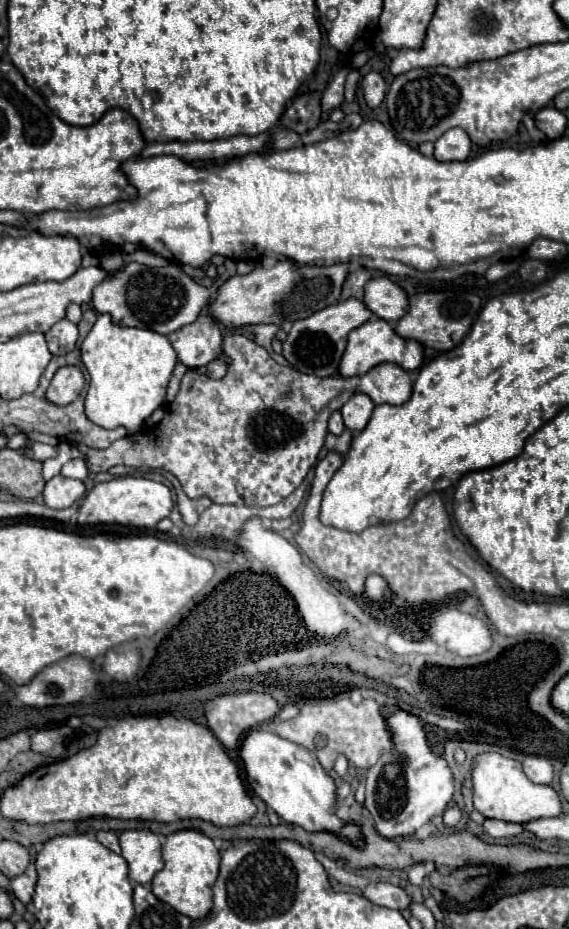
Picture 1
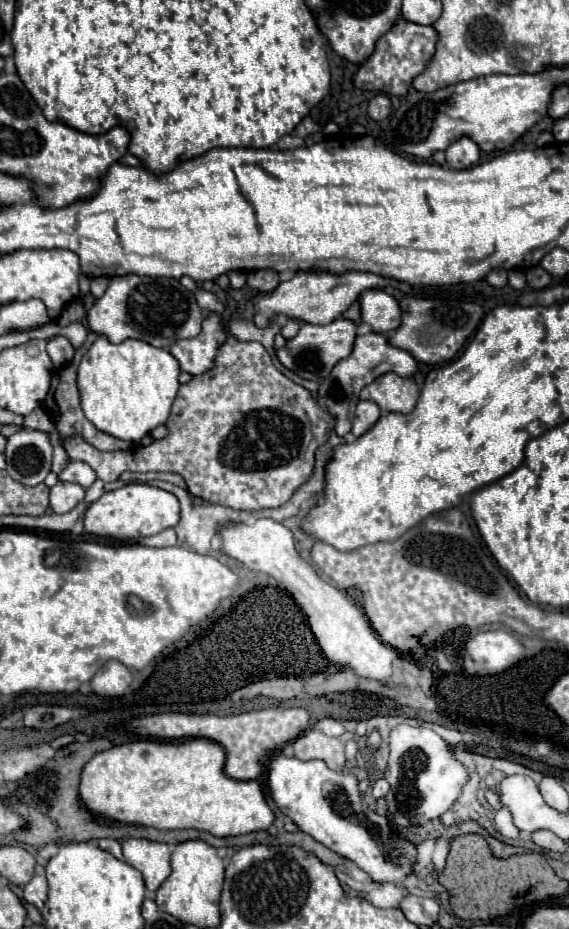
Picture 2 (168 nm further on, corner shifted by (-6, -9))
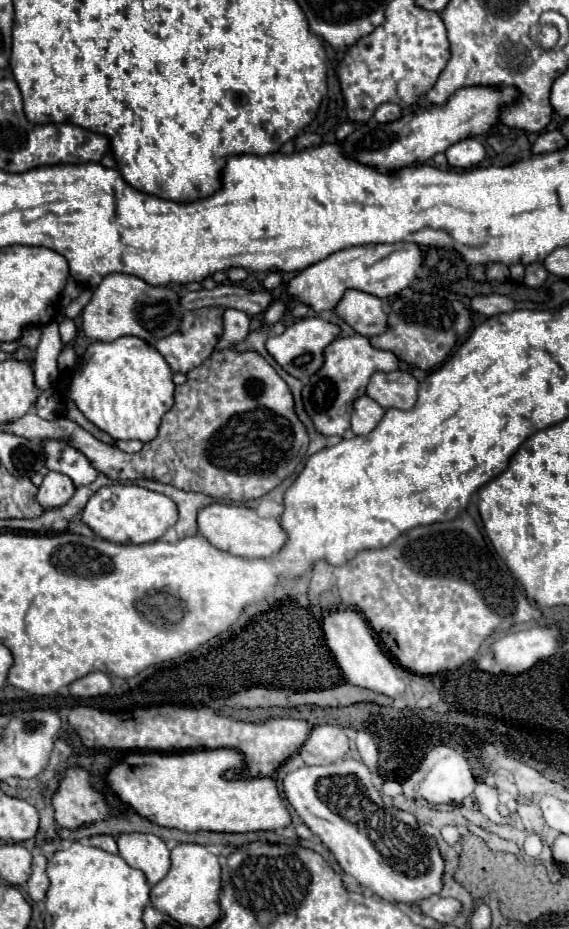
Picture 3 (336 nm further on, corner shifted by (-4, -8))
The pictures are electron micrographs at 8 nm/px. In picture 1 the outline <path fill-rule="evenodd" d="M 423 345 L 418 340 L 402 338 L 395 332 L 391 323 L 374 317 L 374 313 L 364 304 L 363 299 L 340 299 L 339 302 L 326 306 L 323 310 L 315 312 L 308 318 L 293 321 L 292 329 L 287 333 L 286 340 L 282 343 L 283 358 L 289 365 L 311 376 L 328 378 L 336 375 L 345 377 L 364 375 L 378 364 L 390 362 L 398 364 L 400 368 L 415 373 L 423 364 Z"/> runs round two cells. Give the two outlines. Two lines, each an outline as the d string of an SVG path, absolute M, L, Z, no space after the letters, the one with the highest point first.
M340 299L339 302L326 306L308 318L293 321L292 329L282 343L281 355L289 365L304 374L320 378L339 375L350 332L372 317L374 313L364 304L363 299Z
M372 317L350 332L339 373L345 377L360 376L369 372L374 366L386 362L398 364L400 368L415 373L423 364L423 348L418 340L402 338L396 334L395 327L391 323L379 317Z

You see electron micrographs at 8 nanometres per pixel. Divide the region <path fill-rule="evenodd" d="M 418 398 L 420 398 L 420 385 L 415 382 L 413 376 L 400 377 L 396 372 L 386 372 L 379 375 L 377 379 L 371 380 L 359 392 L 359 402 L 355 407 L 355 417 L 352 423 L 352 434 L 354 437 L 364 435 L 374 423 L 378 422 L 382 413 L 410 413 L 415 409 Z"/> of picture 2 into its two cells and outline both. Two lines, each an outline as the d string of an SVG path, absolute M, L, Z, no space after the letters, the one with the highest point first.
M386 372L361 388L359 400L374 401L383 414L407 414L415 409L420 398L420 385L413 376L400 377L396 372Z
M359 400L355 407L355 417L352 423L352 434L354 437L360 437L378 422L381 417L381 409L374 403L374 401L369 400Z

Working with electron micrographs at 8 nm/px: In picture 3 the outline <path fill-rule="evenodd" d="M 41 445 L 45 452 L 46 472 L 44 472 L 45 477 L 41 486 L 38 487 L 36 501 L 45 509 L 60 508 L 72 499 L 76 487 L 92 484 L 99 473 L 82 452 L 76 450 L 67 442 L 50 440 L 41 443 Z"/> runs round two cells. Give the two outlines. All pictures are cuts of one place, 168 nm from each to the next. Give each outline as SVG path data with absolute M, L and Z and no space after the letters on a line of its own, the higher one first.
M50 440L41 445L45 452L45 470L68 476L77 487L92 484L98 476L86 456L67 442Z
M46 470L44 480L38 487L36 501L42 508L60 508L72 499L76 487L72 479L60 472Z

